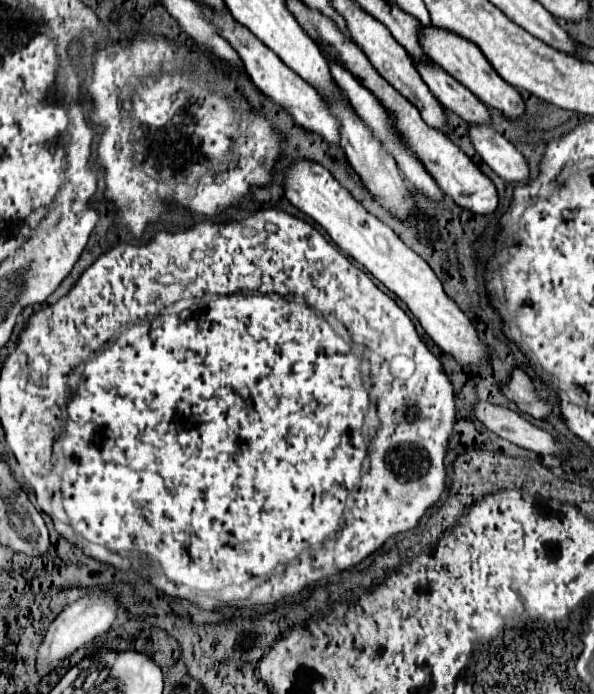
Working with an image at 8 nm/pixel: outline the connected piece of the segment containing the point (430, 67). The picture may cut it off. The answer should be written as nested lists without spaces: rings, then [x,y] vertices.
[[[413,58],[413,64],[423,78],[423,82],[429,86],[433,96],[449,110],[459,114],[465,122],[471,124],[489,124],[489,112],[485,104],[473,96],[461,82],[457,82],[453,76],[449,76],[441,66],[435,62],[419,62]]]

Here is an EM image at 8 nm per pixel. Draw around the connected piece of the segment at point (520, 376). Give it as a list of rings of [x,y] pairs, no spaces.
[[[513,368],[511,376],[509,376],[509,382],[501,388],[501,392],[511,402],[515,402],[515,406],[521,412],[531,414],[533,418],[545,418],[549,414],[549,408],[551,406],[547,402],[541,402],[539,400],[539,396],[535,394],[535,388],[533,388],[531,378],[521,368]]]

